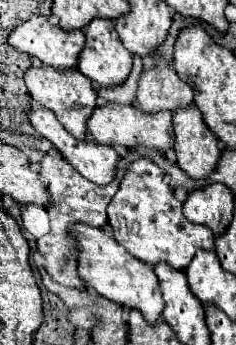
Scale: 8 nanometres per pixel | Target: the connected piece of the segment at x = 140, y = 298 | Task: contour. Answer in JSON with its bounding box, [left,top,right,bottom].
[71,225,165,325]

